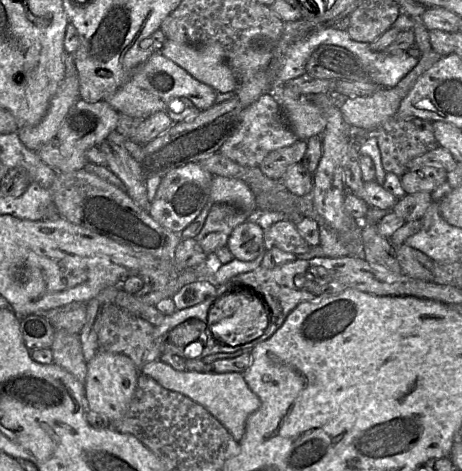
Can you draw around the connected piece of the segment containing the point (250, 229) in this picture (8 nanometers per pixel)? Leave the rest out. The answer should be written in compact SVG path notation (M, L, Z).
M248 219L234 228L226 247L234 258L245 262L253 261L266 251L264 230Z

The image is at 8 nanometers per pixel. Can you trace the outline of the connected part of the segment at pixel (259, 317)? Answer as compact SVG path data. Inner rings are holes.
M235 292L220 298L209 310L208 324L213 336L220 342L238 347L260 338L269 325L269 310L260 294Z

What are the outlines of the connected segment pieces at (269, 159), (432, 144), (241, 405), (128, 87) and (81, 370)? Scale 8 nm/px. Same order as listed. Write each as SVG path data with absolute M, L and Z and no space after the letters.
M299 140L290 146L270 152L258 168L267 178L281 181L292 165L302 162L306 150L306 141Z
M391 117L383 123L374 136L386 172L401 176L408 164L439 146L431 122L417 117Z
M155 360L146 364L140 370L140 374L151 377L165 389L178 392L202 406L227 429L237 442L244 436L248 417L261 406L259 397L251 391L241 373L177 371L160 360Z
M155 52L126 83L105 97L105 100L119 113L145 119L158 112L167 113L174 99L187 99L201 112L208 110L216 103L217 94L212 87L196 80L177 64Z
M56 330L53 344L53 364L56 364L73 374L81 383L85 384L88 371L79 334L70 334L64 330Z

